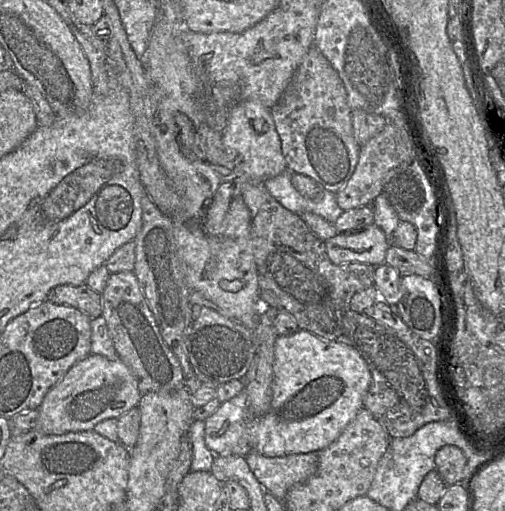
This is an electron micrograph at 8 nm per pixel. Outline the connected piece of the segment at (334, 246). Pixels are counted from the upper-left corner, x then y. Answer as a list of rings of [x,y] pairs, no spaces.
[[[372,224],[357,231],[338,232],[325,241],[325,246],[335,265],[359,262],[377,267],[385,263],[390,242],[384,231]]]

